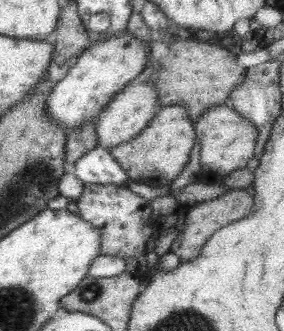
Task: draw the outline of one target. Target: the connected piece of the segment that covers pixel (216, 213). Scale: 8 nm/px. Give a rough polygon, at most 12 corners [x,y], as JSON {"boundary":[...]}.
{"boundary":[[226,191],[190,207],[170,251],[194,261],[216,232],[246,218],[255,197]]}

